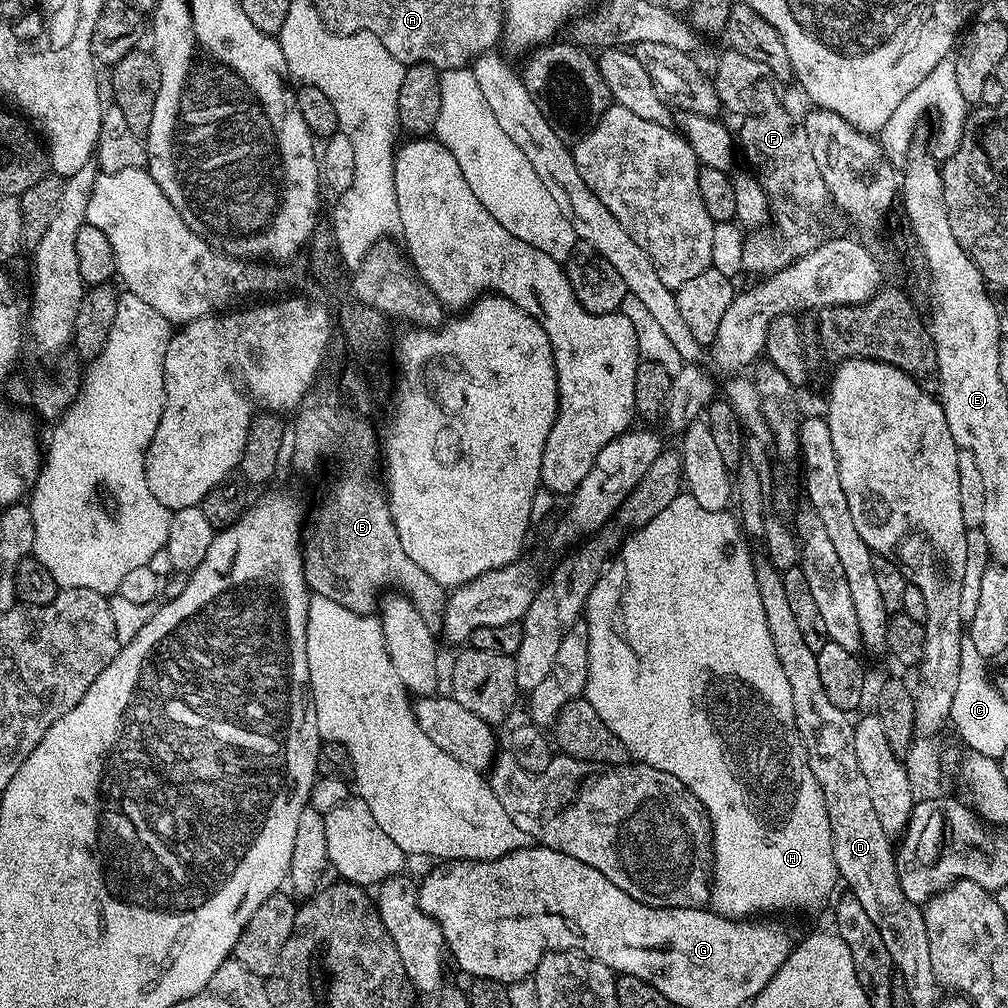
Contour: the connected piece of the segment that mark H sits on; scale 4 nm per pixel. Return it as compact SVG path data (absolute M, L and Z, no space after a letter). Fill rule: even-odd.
M681 494L674 498L674 502L670 502L670 506L666 506L666 510L662 510L660 514L654 518L650 518L645 524L639 525L635 529L636 532L624 545L620 548L620 553L611 560L610 563L601 571L596 585L590 590L588 595L588 603L586 605L586 620L588 616L588 624L586 623L586 631L588 634L588 677L586 678L586 686L583 690L583 695L590 702L590 706L594 706L594 710L598 710L598 718L602 718L602 722L606 722L606 726L610 726L610 730L618 738L618 742L622 742L622 746L627 750L629 757L633 761L650 766L654 770L662 770L663 772L671 772L674 778L678 778L678 782L682 782L682 786L686 786L694 794L694 798L698 798L698 802L702 802L702 806L708 812L708 817L712 823L712 882L710 885L710 908L720 916L730 916L733 918L748 918L753 914L780 914L776 912L784 912L787 908L816 908L828 895L832 892L832 887L838 884L838 873L836 863L834 862L834 854L832 853L832 831L830 830L830 818L826 814L826 802L822 798L822 790L818 786L818 782L814 778L814 774L808 765L808 755L804 749L804 744L800 740L800 735L796 729L794 722L794 698L790 698L790 682L786 679L786 670L782 670L782 662L776 660L774 654L774 638L770 638L770 626L766 626L766 610L762 610L762 598L758 594L758 582L756 581L756 564L752 560L752 552L748 549L749 541L746 539L745 533L742 531L737 517L731 516L731 511L725 510L722 512L711 512L710 510L702 510L702 506L698 506L698 502L694 502L692 497L687 494Z

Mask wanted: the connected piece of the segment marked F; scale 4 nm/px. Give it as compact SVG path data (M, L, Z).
M768 108L751 116L741 126L740 136L744 139L744 152L749 162L760 167L760 187L772 203L770 216L776 219L780 240L772 236L745 235L741 266L745 273L771 274L781 272L825 239L824 211L830 208L830 197L826 182L822 182L822 170L818 170L818 162L814 162L803 123L784 108Z

